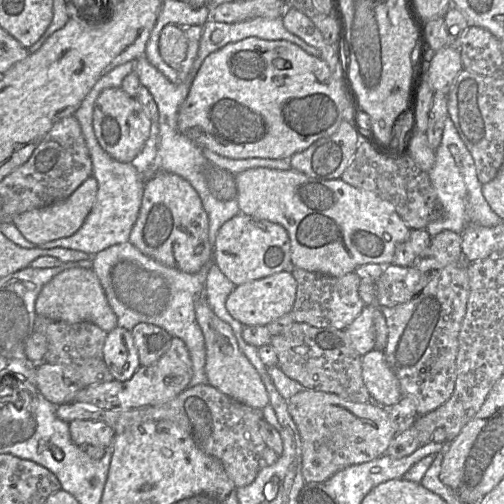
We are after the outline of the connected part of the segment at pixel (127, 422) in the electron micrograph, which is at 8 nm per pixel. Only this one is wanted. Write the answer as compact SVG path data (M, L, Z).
M210 384L187 387L167 403L143 406L130 410L107 410L81 402L69 402L56 407L59 419L69 423L76 419L99 420L107 423L115 433L145 421L169 420L185 429L196 445L206 454L217 458L237 488L250 485L261 465L265 442L260 432L262 409L242 404L223 394Z

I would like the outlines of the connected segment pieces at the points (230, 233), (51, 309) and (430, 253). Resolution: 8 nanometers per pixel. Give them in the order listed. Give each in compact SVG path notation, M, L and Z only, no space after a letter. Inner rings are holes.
M239 213L219 229L213 263L235 286L287 270L291 266L289 235L280 224Z
M70 268L46 283L35 302L37 316L66 323L90 322L109 332L117 327L117 317L109 305L98 277L91 268Z
M443 231L431 237L429 246L415 259L413 267L423 273L435 273L451 263L461 262L462 236L452 231Z

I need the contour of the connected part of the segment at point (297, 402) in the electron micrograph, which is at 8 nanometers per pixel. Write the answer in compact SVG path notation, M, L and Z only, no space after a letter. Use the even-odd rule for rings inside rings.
M305 389L287 400L301 439L305 483L324 483L338 471L384 455L395 437L389 413L375 403L355 403L334 393Z

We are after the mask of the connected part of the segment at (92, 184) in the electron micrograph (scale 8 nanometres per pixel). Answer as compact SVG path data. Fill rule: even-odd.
M91 175L70 196L49 206L25 211L15 216L12 223L28 241L35 245L73 235L90 213L98 191L97 180Z

